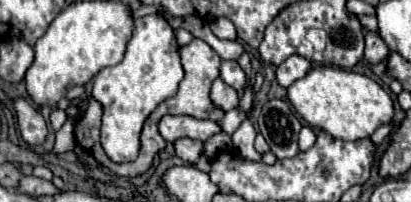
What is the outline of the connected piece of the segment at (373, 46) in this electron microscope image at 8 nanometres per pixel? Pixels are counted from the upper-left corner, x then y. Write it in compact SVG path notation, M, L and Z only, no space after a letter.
M367 32L365 34L365 60L369 64L379 64L389 56L389 48L387 44L375 34L375 32Z

